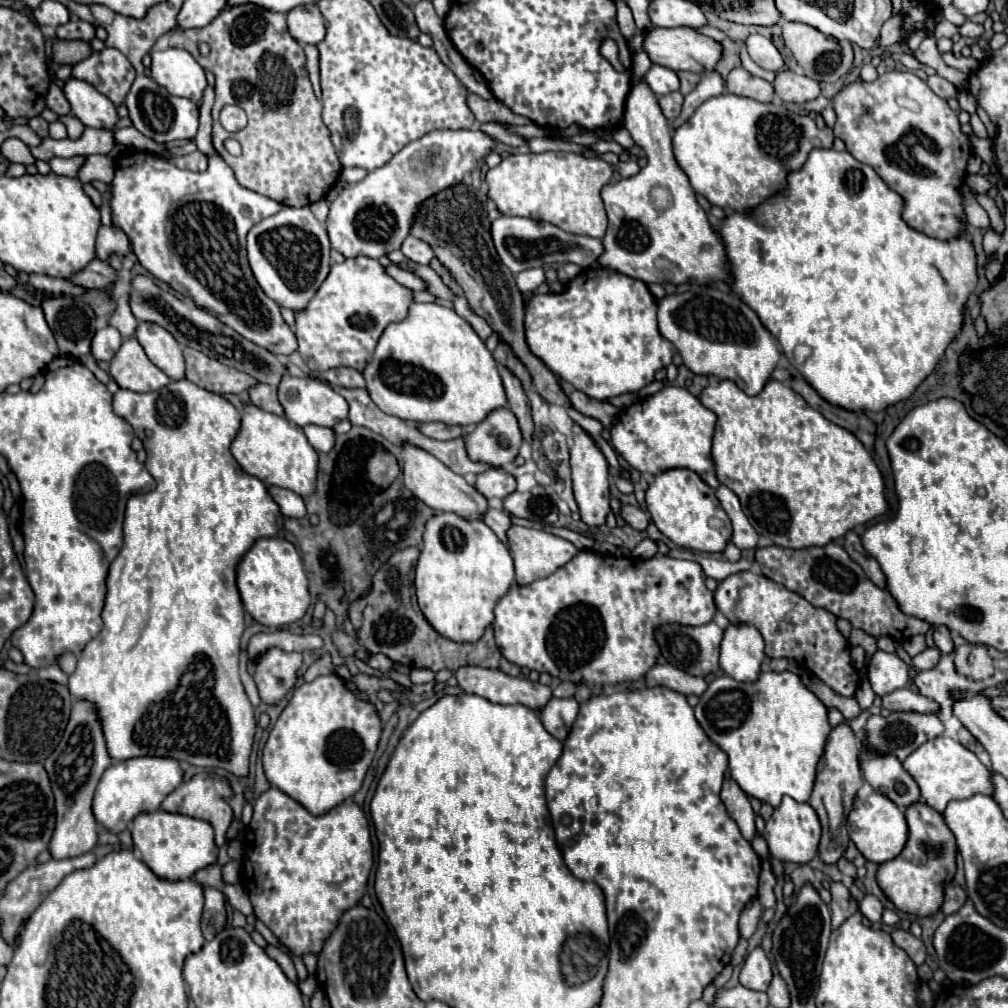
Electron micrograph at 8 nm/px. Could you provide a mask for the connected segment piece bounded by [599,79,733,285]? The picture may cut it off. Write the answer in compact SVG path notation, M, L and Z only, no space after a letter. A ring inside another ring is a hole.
M645 79L635 83L627 97L623 125L631 133L633 141L647 153L647 167L641 169L635 177L621 179L619 183L609 183L601 191L609 217L609 227L603 237L605 255L601 255L599 263L607 269L619 271L643 283L663 283L665 273L665 281L673 285L731 285L733 277L729 271L725 245L717 231L711 227L707 213L697 203L689 177L679 167L673 155L669 123L659 107L657 95L651 91ZM655 187L669 189L673 197L673 205L665 211L657 211L653 205L651 191Z

